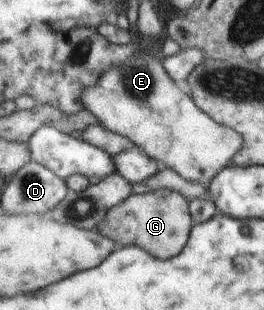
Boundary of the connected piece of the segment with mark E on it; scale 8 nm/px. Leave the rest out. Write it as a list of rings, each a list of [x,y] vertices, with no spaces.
[[[149,51],[135,52],[120,64],[109,66],[98,75],[98,80],[82,89],[82,112],[95,116],[99,125],[107,131],[128,139],[143,154],[156,161],[158,166],[172,169],[179,177],[190,182],[205,182],[227,167],[234,153],[241,149],[242,137],[235,130],[216,124],[193,103],[193,100],[177,88],[175,81],[161,66],[162,60]]]

